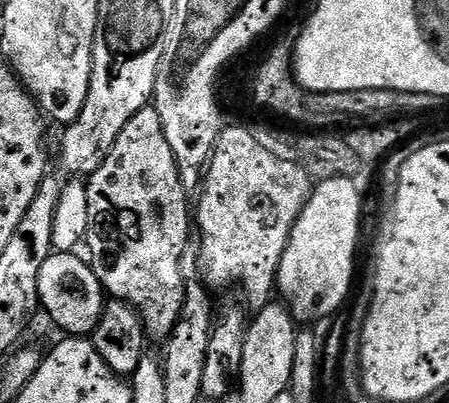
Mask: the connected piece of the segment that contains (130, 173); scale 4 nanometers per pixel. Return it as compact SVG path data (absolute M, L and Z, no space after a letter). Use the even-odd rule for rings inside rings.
M156 107L143 108L127 121L127 125L123 125L113 147L88 176L84 188L87 233L83 243L86 248L89 246L89 268L105 288L106 296L136 311L150 340L168 340L185 304L187 281L181 275L181 261L187 255L185 246L189 243L189 231L191 235L191 203L185 200L187 188L181 181L181 170L177 168L171 145L167 145Z

